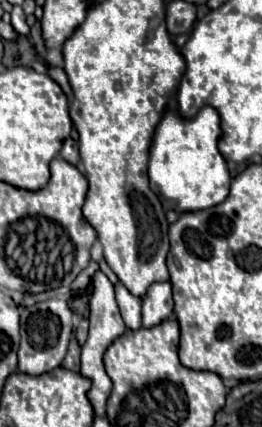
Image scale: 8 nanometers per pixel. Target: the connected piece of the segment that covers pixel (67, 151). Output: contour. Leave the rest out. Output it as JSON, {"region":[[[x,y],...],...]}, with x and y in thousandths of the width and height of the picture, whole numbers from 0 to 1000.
{"region":[[[252,326],[244,340],[237,340],[229,363],[237,363],[252,377],[267,377],[275,386],[305,386],[305,358],[298,358],[298,340],[290,340],[290,330]]]}

